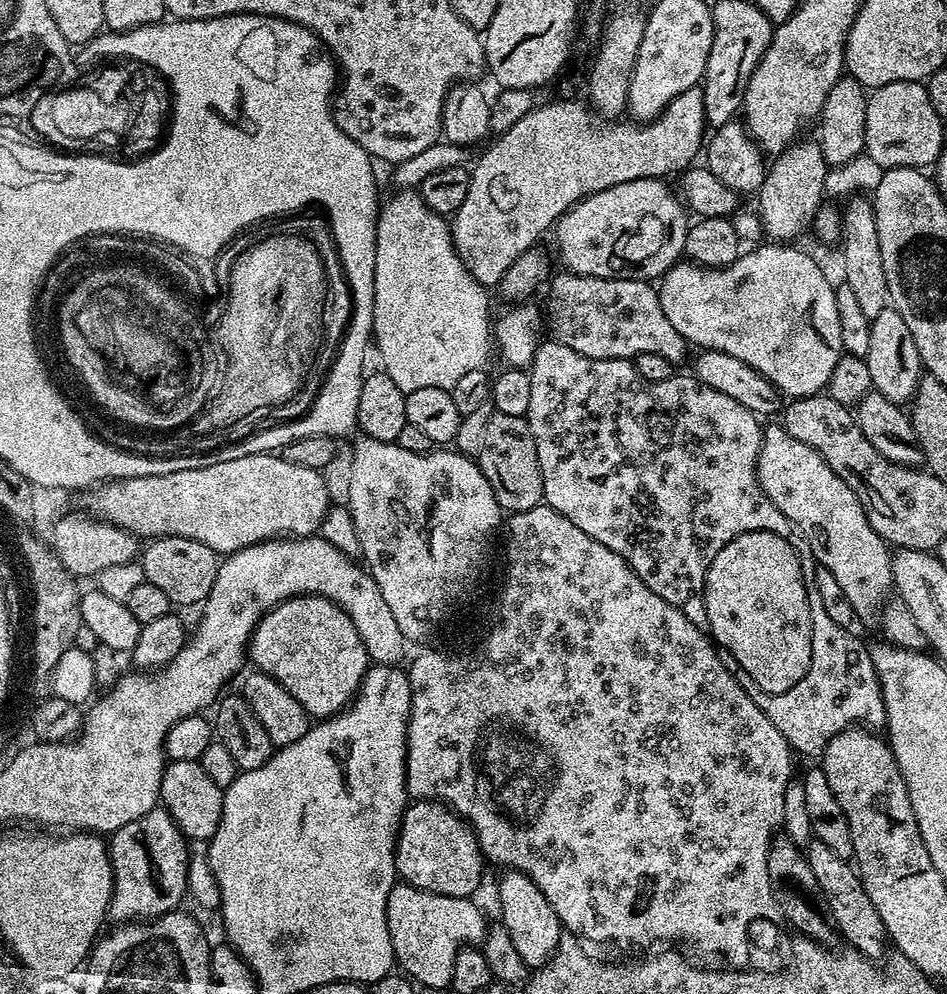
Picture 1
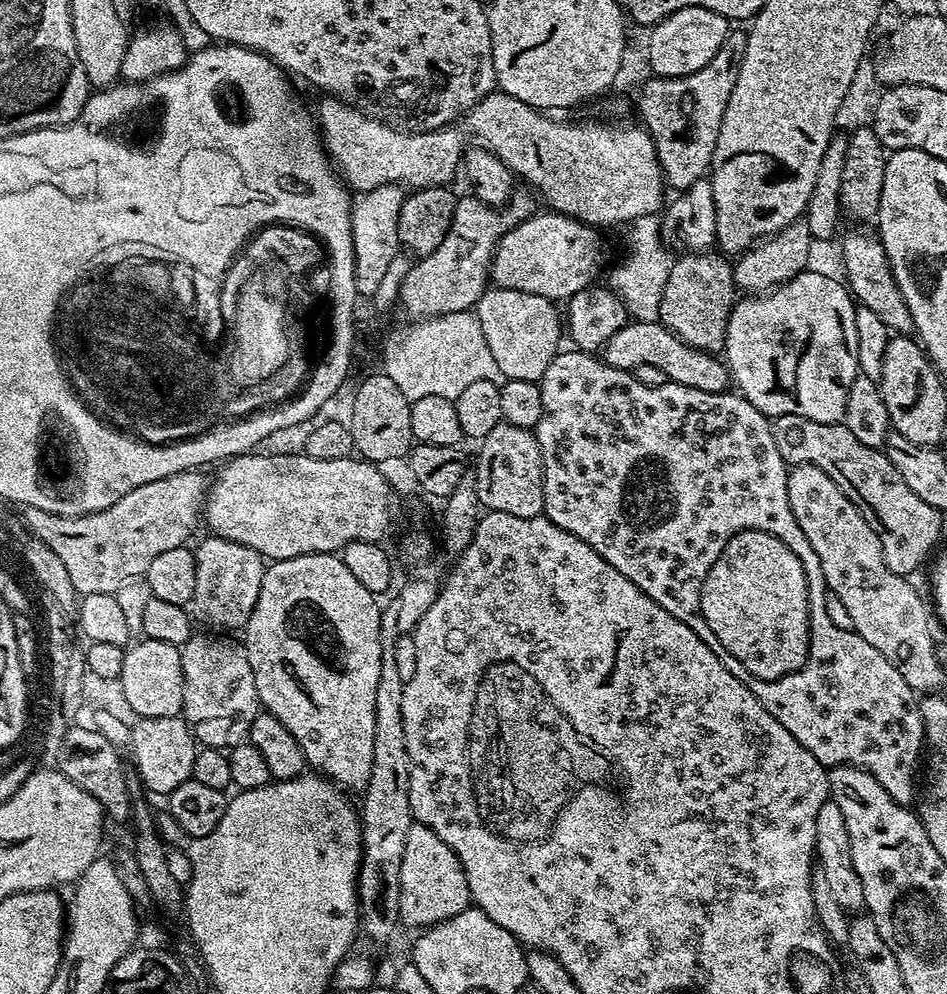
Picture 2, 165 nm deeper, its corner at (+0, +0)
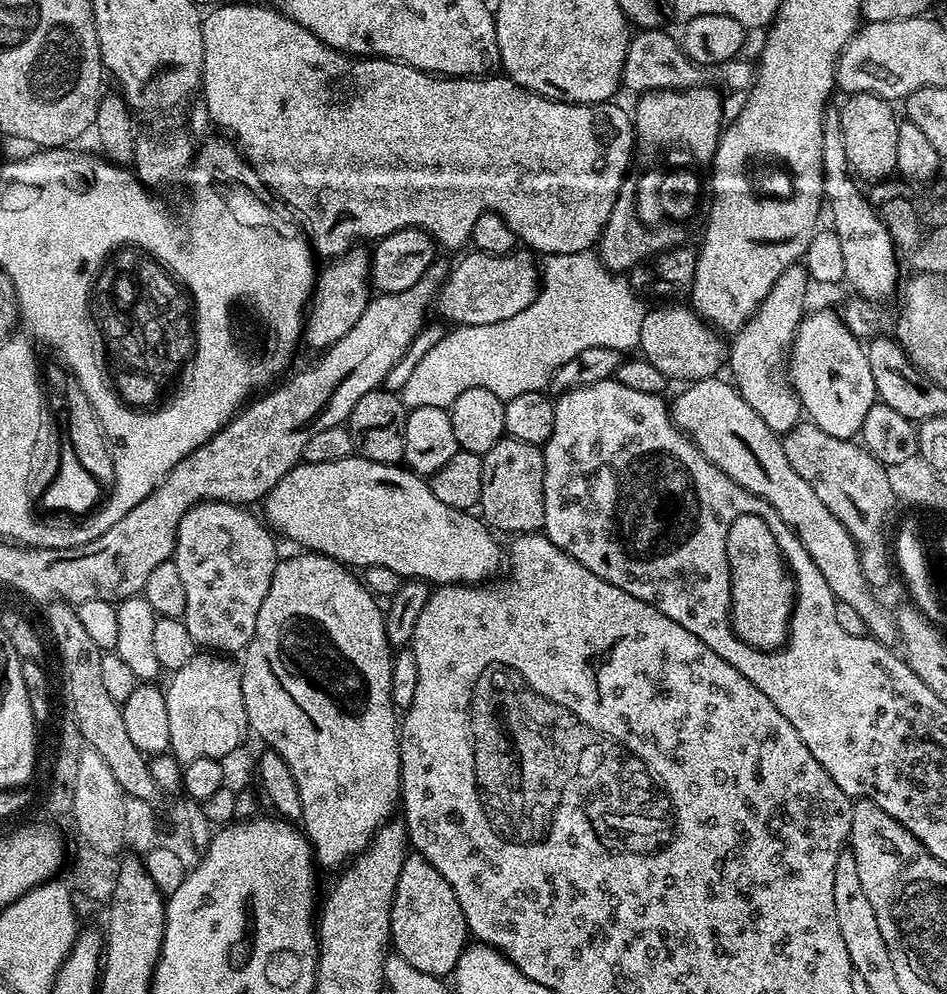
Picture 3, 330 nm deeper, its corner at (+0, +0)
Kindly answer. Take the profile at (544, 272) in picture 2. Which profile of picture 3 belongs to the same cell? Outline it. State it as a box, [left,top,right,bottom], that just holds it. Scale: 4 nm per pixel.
[434,250,542,326]

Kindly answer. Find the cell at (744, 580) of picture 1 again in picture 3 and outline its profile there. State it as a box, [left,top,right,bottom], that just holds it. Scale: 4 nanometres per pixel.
[727,515,795,652]

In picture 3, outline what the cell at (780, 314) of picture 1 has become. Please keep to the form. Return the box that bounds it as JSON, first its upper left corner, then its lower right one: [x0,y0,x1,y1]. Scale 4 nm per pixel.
[786,311,878,440]

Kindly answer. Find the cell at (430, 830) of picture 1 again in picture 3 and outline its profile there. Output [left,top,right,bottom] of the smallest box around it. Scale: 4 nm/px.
[391,854,469,978]

